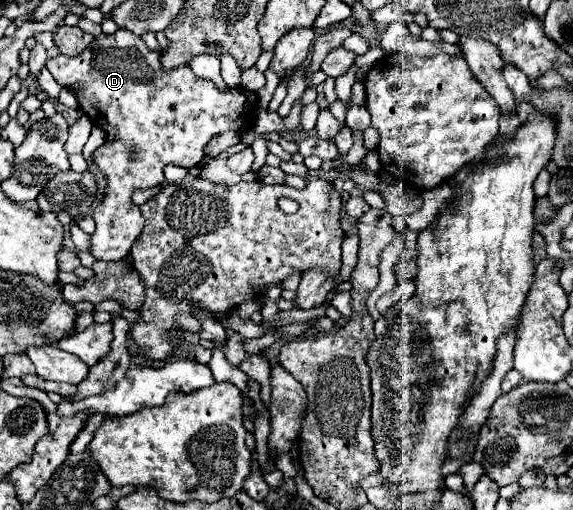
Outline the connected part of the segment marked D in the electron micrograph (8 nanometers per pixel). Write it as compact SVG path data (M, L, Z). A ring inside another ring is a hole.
M118 29L112 35L104 35L104 33L98 35L90 43L88 51L82 51L76 57L60 53L56 59L50 59L46 63L46 69L60 85L76 93L84 113L92 119L94 125L100 125L106 131L106 143L94 153L94 161L108 177L108 193L104 195L104 201L94 209L92 215L96 221L96 231L92 233L92 251L90 251L96 259L102 261L122 261L130 253L130 247L136 241L136 237L140 235L144 219L140 211L132 205L134 191L144 191L162 185L164 167L168 163L178 163L180 167L186 169L196 167L196 163L204 155L208 141L214 135L224 133L228 129L246 131L256 117L256 105L258 105L256 93L248 95L248 91L244 91L242 87L220 93L212 81L196 77L188 65L180 69L172 69L172 73L164 73L160 69L160 53L150 51L146 43L128 29ZM130 151L136 151L140 159L132 161L128 157Z

